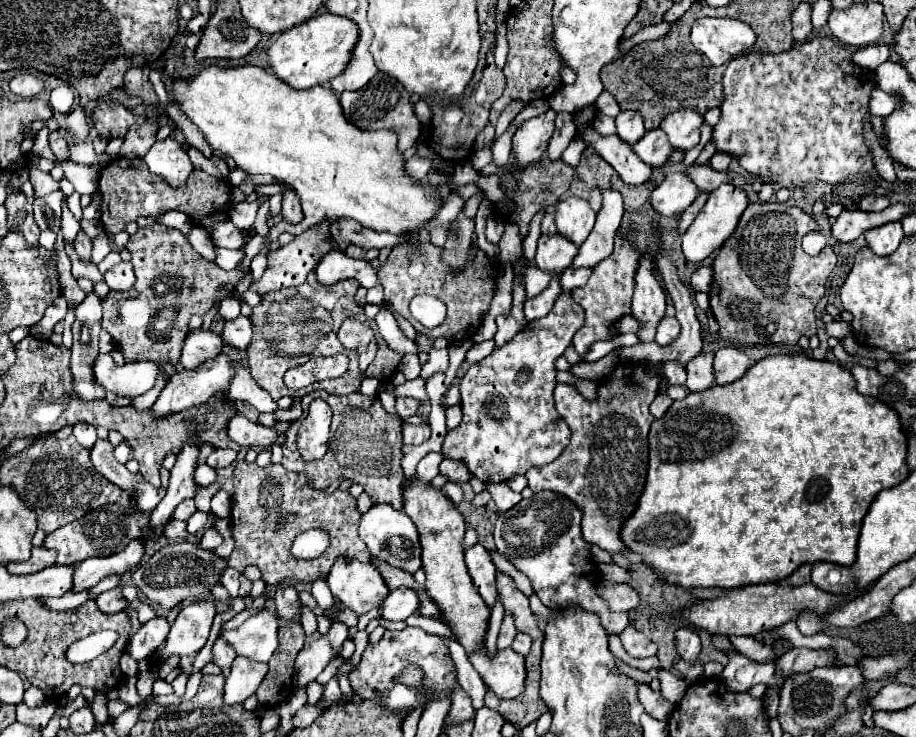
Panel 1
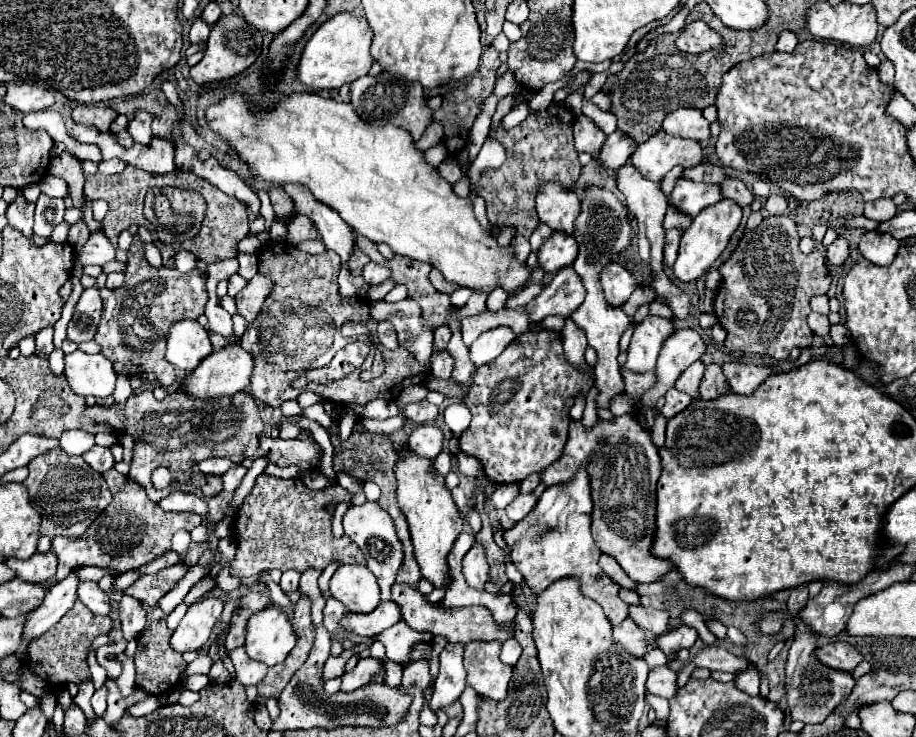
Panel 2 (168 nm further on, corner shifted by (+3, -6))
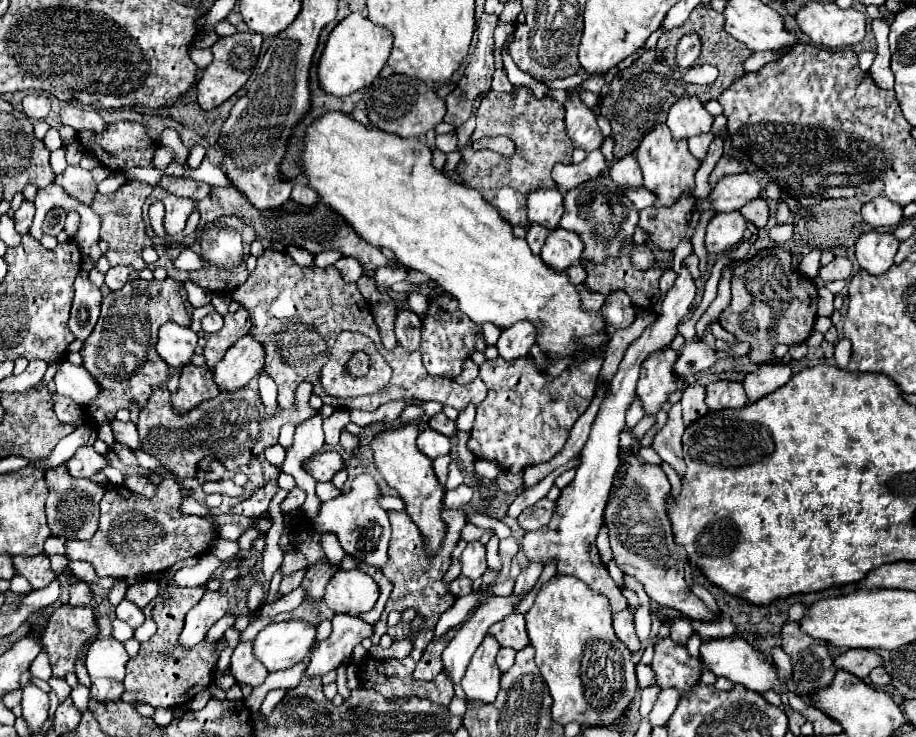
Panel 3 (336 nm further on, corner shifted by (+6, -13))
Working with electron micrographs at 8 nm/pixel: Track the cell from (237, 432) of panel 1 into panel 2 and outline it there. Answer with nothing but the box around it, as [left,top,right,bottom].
[258,435,320,469]

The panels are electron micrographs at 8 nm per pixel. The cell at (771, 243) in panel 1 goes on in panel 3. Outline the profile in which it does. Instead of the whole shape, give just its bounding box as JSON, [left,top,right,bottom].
[719,248,817,362]

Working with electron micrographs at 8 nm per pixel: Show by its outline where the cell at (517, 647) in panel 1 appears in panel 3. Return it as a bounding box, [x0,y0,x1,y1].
[497,648,515,672]

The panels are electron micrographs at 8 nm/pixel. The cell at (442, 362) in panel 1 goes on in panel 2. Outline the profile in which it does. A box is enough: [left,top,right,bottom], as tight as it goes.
[430,351,452,379]

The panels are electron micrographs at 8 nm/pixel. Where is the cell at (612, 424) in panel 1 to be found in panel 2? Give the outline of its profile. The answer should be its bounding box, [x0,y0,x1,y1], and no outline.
[540,411,672,583]

